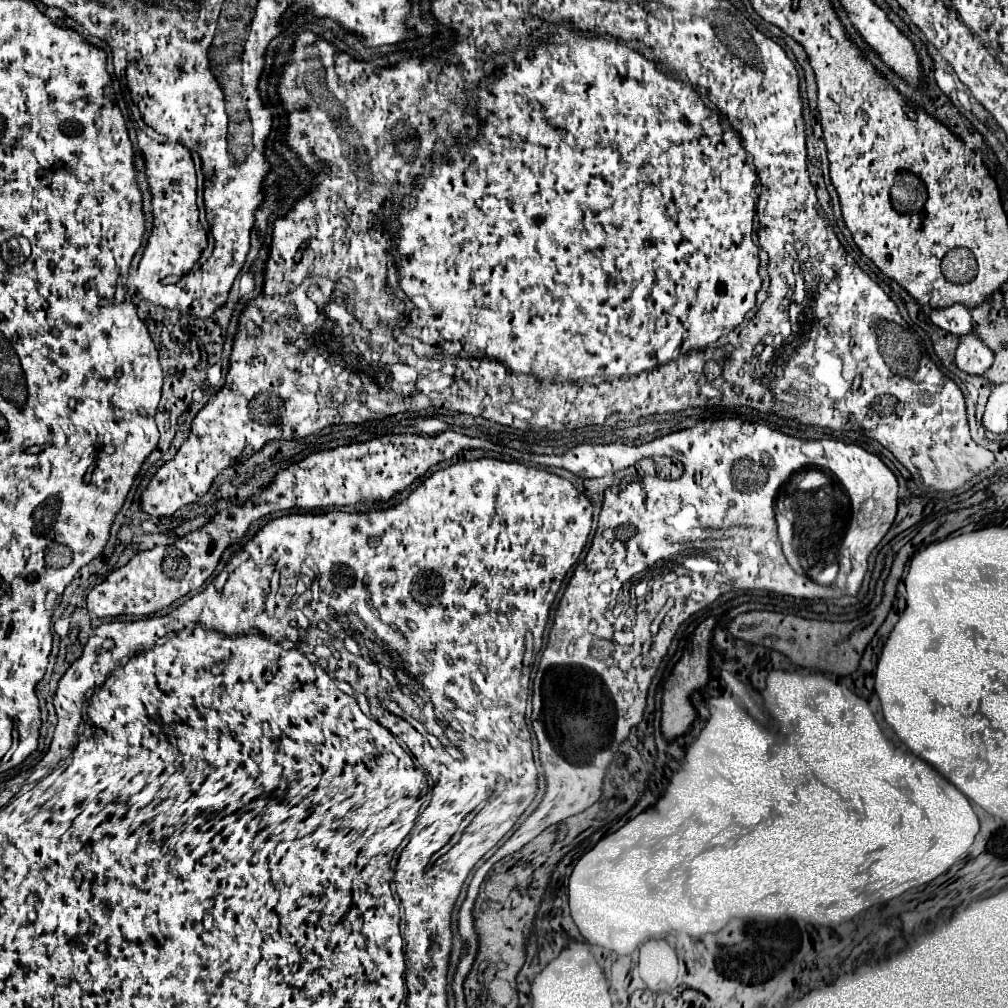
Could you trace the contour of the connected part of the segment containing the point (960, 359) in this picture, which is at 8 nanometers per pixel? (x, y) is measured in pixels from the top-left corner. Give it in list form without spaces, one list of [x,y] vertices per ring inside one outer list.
[[[964,336],[956,350],[956,366],[968,375],[981,375],[987,372],[994,360],[994,353],[986,348],[976,336]]]

